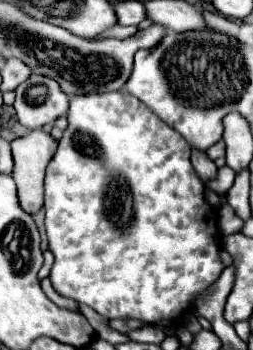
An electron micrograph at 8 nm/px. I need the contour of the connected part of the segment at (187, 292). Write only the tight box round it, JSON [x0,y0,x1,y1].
[43,91,225,323]

